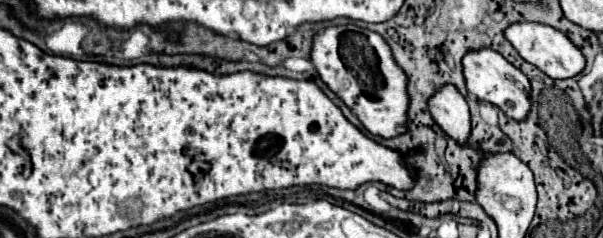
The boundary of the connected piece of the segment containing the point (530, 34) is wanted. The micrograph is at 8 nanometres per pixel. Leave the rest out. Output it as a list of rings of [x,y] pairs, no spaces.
[[[520,22],[520,24],[512,24],[508,26],[508,30],[504,32],[506,38],[510,40],[510,44],[518,50],[518,54],[534,64],[536,68],[540,68],[546,76],[554,78],[554,80],[564,80],[564,78],[574,78],[578,76],[584,66],[586,66],[586,58],[584,54],[570,42],[570,38],[560,32],[554,30],[552,26],[544,26],[544,24],[534,24],[534,22]]]

